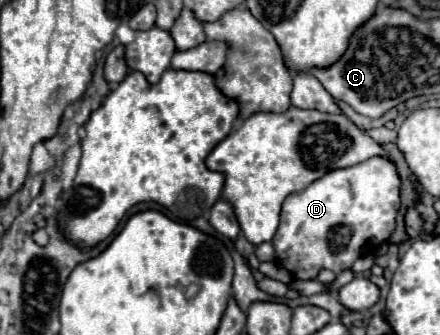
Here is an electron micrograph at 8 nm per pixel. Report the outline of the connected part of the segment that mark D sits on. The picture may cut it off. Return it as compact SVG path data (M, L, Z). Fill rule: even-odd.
M377 156L357 166L327 172L303 192L285 198L281 222L271 240L279 264L299 280L313 280L317 278L319 270L325 268L333 270L335 274L351 268L361 252L373 252L373 248L389 240L401 206L399 198L399 174L395 164L385 158ZM343 226L347 230L345 238Z

